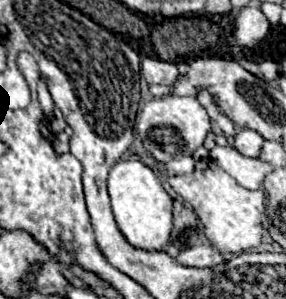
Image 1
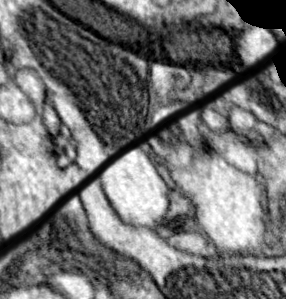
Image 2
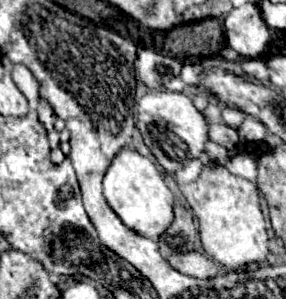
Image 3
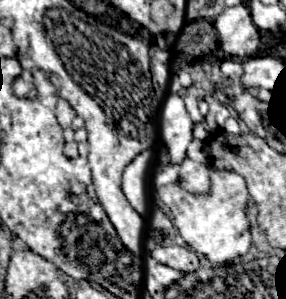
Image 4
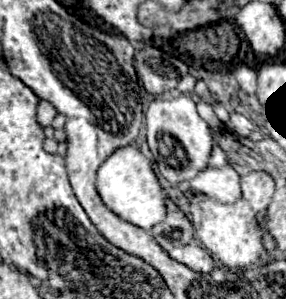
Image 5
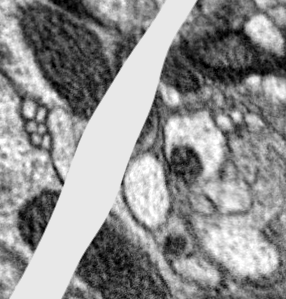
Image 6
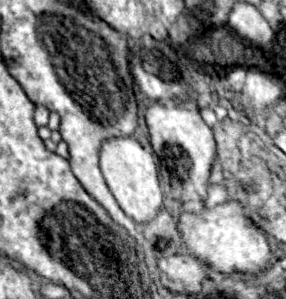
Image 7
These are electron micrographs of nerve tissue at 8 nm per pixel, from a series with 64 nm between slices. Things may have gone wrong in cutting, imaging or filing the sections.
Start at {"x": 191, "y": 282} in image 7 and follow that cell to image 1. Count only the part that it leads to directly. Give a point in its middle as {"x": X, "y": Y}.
{"x": 202, "y": 256}

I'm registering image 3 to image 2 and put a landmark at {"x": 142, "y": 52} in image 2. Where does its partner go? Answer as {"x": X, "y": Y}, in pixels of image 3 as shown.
{"x": 130, "y": 38}

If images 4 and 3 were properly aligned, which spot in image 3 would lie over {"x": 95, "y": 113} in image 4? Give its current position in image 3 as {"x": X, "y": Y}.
{"x": 74, "y": 111}

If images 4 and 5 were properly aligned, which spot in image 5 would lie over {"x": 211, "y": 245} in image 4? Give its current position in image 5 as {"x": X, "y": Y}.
{"x": 226, "y": 244}

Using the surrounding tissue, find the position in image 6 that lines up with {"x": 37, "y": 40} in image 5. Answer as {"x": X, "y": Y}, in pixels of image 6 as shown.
{"x": 23, "y": 32}

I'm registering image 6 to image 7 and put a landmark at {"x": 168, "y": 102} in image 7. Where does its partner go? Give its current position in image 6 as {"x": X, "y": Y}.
{"x": 184, "y": 112}

